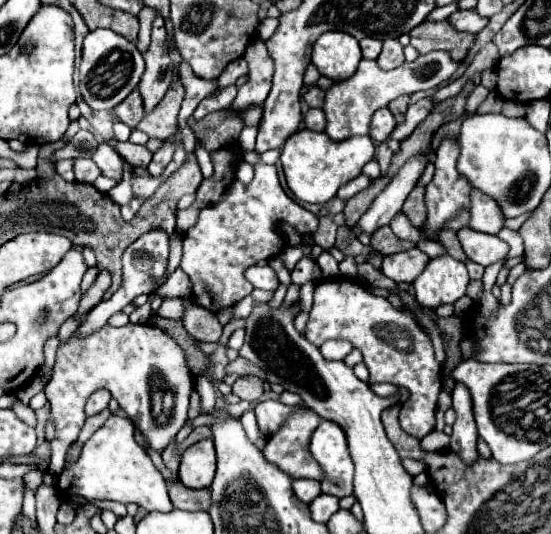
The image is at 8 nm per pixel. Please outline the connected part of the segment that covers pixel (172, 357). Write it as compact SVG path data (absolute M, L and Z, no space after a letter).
M105 324L99 332L81 336L79 330L57 348L53 378L45 386L51 404L51 416L57 424L55 444L51 444L51 458L47 470L57 476L63 470L65 454L77 440L85 424L85 402L91 392L107 388L113 392L119 406L139 426L147 442L163 452L183 428L187 420L189 396L195 390L195 380L187 364L185 350L173 336L149 324L125 324L121 328Z

